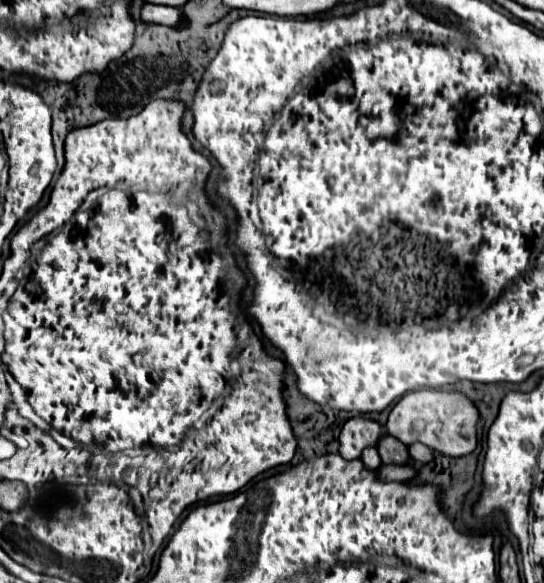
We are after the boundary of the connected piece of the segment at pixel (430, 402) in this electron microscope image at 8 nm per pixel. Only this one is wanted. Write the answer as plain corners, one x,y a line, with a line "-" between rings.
421,390
421,392
405,394
395,404
385,428
391,436
401,440
405,446
411,446
413,442
422,442
439,454
459,458
475,450
477,422
479,422
479,410
463,392

